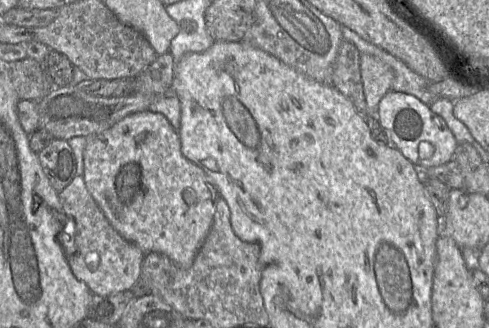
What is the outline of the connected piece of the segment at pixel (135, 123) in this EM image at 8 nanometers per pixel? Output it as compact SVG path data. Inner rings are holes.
M150 110L130 114L106 131L88 137L84 150L83 178L89 193L109 223L124 239L135 244L144 254L157 252L168 256L173 262L183 269L187 269L192 265L212 226L213 217L216 210L216 202L220 198L220 193L215 182L209 176L207 176L200 167L188 160L183 155L178 132L163 114L152 112ZM187 190L192 190L196 193L198 202L195 205L190 205L184 199L184 194Z

